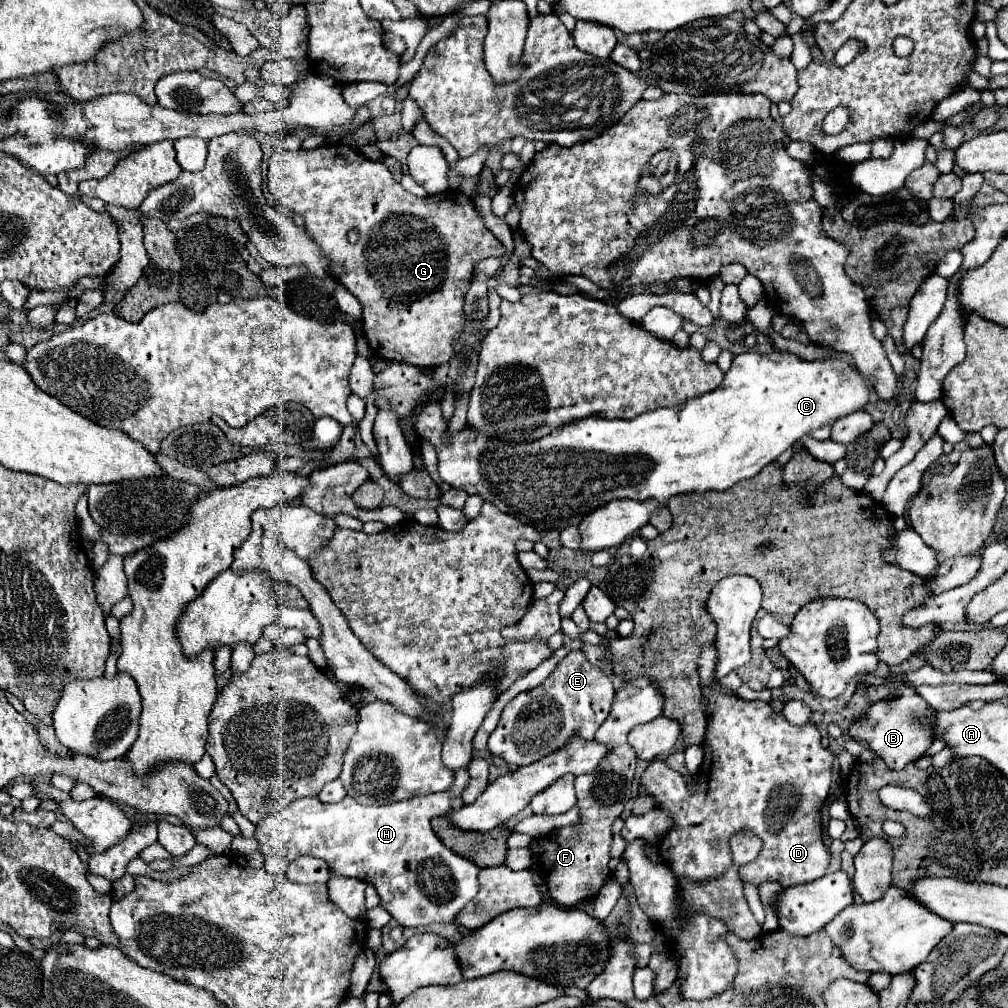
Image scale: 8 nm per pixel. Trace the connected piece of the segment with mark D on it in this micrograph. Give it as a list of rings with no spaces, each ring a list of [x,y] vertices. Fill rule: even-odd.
[[[713,641],[711,647],[703,647],[701,655],[699,655],[699,659],[697,659],[697,671],[699,671],[699,679],[701,679],[701,689],[705,691],[705,697],[707,697],[707,701],[709,701],[709,719],[707,719],[707,729],[705,729],[705,739],[703,739],[705,759],[703,759],[701,767],[699,767],[699,771],[695,773],[695,787],[689,789],[685,777],[683,777],[679,771],[667,767],[665,763],[651,763],[651,765],[645,769],[643,777],[641,777],[641,785],[647,787],[649,795],[653,795],[653,797],[657,799],[657,807],[659,807],[659,809],[665,809],[665,811],[671,811],[671,815],[673,815],[673,819],[675,819],[675,827],[659,841],[659,855],[661,855],[661,859],[663,859],[665,865],[669,863],[669,867],[673,869],[675,875],[685,875],[685,877],[691,879],[691,881],[707,881],[707,879],[711,879],[711,877],[721,875],[723,871],[727,871],[727,869],[731,867],[731,863],[733,863],[733,859],[731,859],[731,849],[729,849],[729,839],[731,839],[731,835],[735,835],[735,833],[739,833],[739,831],[743,831],[743,829],[751,829],[751,831],[755,831],[755,833],[763,839],[763,849],[761,849],[761,853],[759,853],[759,857],[757,857],[755,861],[751,861],[751,863],[747,863],[747,865],[743,865],[743,867],[739,869],[739,875],[741,875],[743,881],[751,881],[751,883],[755,883],[755,885],[759,885],[759,883],[763,883],[763,881],[783,881],[783,887],[791,887],[791,885],[801,885],[801,883],[809,883],[809,881],[813,881],[813,879],[819,879],[819,877],[823,877],[823,875],[827,873],[827,865],[829,865],[829,861],[831,861],[831,853],[827,851],[827,847],[823,845],[823,839],[821,839],[823,827],[821,827],[821,813],[819,813],[819,811],[821,811],[823,803],[825,803],[827,797],[829,797],[829,789],[831,789],[831,769],[833,769],[833,759],[835,759],[835,755],[833,755],[829,749],[825,749],[825,747],[821,745],[821,735],[819,735],[819,731],[817,731],[815,725],[803,725],[803,727],[791,725],[783,715],[775,713],[775,711],[769,707],[769,703],[765,703],[765,701],[745,701],[745,699],[727,695],[727,693],[723,693],[721,689],[717,689],[717,687],[713,685],[713,683],[715,683],[715,679],[713,679],[713,667],[715,667],[715,665],[717,665],[717,645],[715,645],[715,641]]]

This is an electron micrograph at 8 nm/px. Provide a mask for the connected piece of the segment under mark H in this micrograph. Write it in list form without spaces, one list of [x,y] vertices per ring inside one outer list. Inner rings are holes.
[[[468,769],[455,772],[453,789],[445,793],[431,793],[391,805],[359,805],[355,799],[341,799],[339,803],[321,803],[317,797],[303,797],[279,813],[267,815],[255,825],[255,839],[259,841],[261,855],[283,855],[289,861],[301,855],[313,855],[325,859],[337,875],[353,877],[373,885],[381,897],[381,907],[387,909],[399,925],[421,927],[431,923],[455,923],[457,913],[469,903],[479,891],[479,867],[449,851],[433,833],[431,819],[449,813],[451,797],[460,797],[469,781]]]

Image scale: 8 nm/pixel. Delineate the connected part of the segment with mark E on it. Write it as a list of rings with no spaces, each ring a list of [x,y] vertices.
[[[573,649],[539,687],[519,693],[505,705],[487,749],[509,765],[529,765],[559,751],[573,737],[591,741],[611,711],[613,695],[611,679],[597,665],[589,663],[581,649]]]

